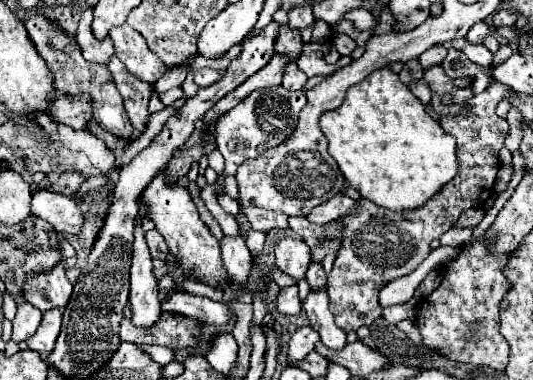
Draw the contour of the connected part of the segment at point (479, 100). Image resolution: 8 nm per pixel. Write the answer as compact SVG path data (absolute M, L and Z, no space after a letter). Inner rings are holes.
M493 81L483 93L469 101L469 113L439 119L441 127L457 141L459 169L457 175L445 183L439 193L421 205L421 209L391 211L375 205L369 199L359 199L357 209L343 215L343 247L337 253L333 271L329 273L331 283L327 283L329 309L335 315L335 323L343 331L349 333L363 325L371 325L381 315L379 291L391 279L403 277L417 269L417 265L423 263L423 259L431 253L431 241L449 231L465 209L483 207L485 201L493 197L499 171L499 149L503 147L509 133L507 119L501 119L495 113L495 107L509 93L513 93L513 89Z

